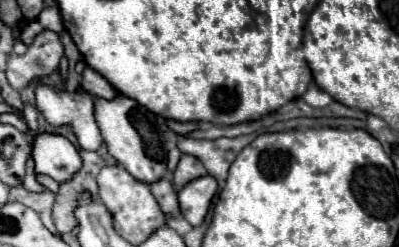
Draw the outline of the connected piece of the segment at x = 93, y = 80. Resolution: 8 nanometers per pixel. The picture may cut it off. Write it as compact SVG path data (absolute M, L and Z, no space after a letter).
M87 67L83 71L83 79L85 79L85 89L91 95L97 95L97 97L103 97L103 99L113 99L115 97L115 89L111 87L111 83L103 75L99 75L97 71Z

